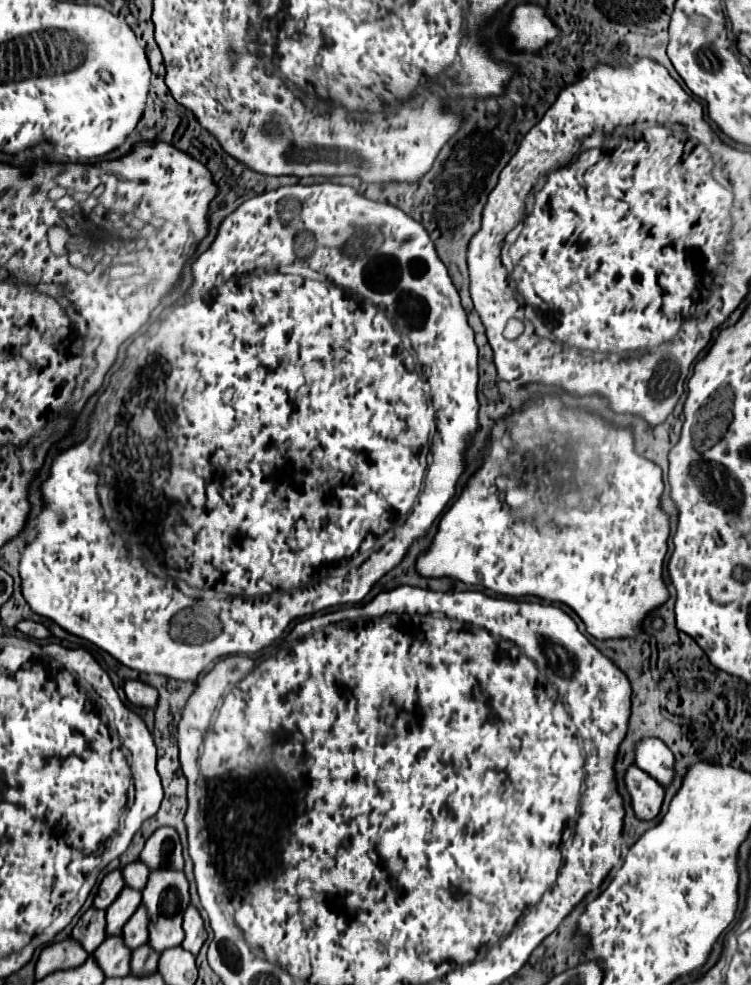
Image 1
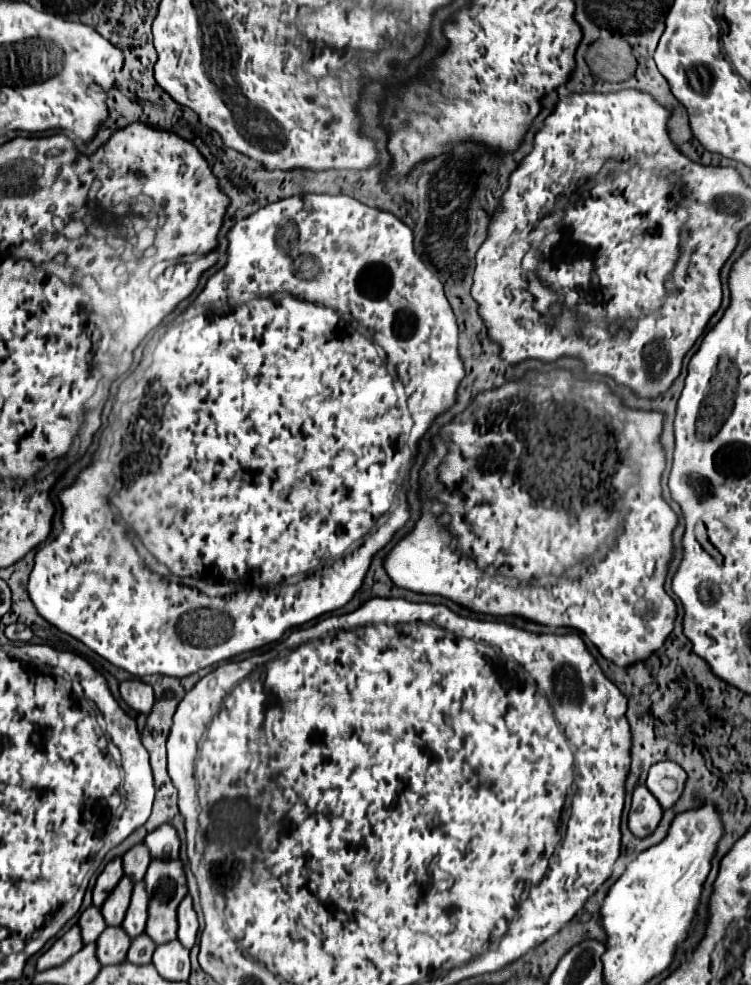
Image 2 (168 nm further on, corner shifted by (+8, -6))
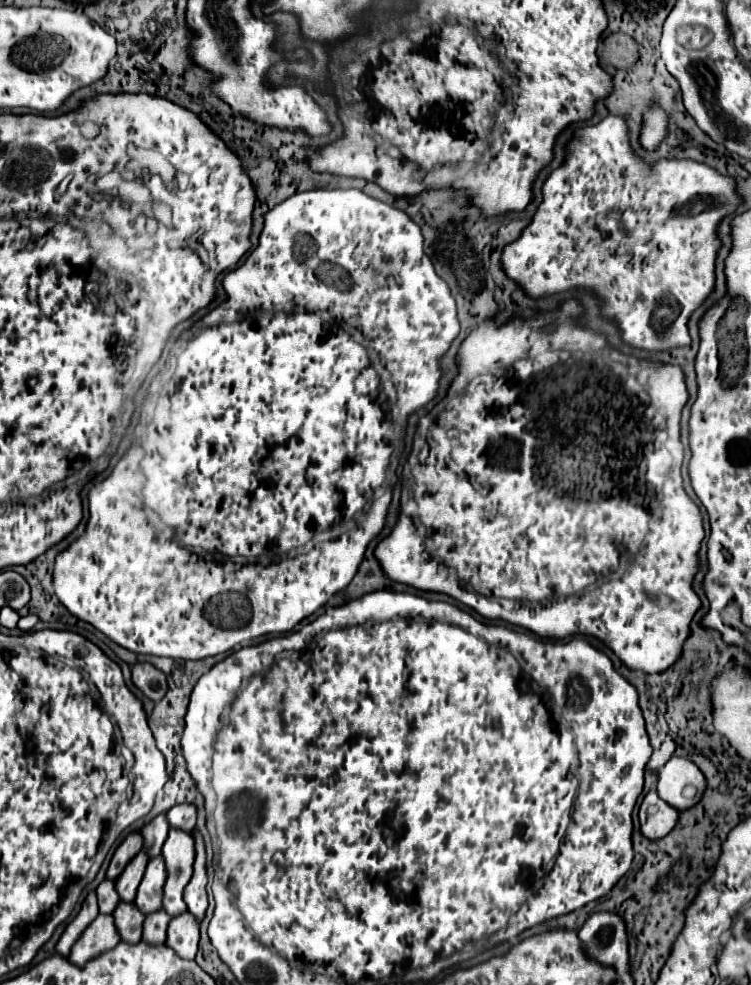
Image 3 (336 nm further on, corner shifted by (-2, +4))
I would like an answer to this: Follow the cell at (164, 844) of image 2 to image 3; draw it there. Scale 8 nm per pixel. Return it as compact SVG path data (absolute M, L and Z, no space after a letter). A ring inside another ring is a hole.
M193 803L175 805L167 813L167 819L169 819L171 827L177 827L177 829L183 829L183 831L191 833L193 827L195 827L195 821L197 821L197 807Z

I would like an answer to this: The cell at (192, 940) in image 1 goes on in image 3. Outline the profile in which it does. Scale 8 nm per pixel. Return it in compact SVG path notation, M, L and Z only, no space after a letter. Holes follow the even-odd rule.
M197 829L193 831L193 837L195 837L195 865L193 865L193 877L191 877L189 885L185 887L185 903L187 903L189 911L197 917L197 921L201 921L205 917L205 909L207 909L205 843L203 843L203 837L197 833Z

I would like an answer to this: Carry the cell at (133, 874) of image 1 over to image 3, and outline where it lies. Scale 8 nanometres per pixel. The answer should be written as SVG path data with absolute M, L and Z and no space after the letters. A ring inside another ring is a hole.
M165 813L155 817L151 823L147 823L141 829L141 835L145 839L145 849L147 849L149 857L155 857L155 855L161 853L161 847L167 839L167 833L169 833L169 825L167 825L167 815Z

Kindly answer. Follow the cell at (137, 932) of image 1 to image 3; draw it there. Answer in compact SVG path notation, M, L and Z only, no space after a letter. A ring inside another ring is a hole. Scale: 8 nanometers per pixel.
M161 855L153 857L147 865L147 871L143 875L143 881L137 889L137 897L135 897L135 905L143 911L143 913L153 913L161 909L161 901L163 901L163 885L167 879L167 871L165 871L165 861Z

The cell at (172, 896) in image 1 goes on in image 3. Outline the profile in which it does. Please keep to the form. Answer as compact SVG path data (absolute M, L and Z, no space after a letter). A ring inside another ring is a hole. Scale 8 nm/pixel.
M171 829L169 837L161 849L161 855L167 865L167 883L163 909L175 917L187 911L183 901L183 889L193 875L193 859L195 859L195 843L193 835L181 829Z

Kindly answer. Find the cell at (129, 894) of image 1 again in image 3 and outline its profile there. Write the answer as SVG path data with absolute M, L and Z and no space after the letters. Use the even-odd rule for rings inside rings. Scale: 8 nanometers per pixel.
M139 851L133 861L125 867L125 871L119 875L119 879L115 881L117 883L117 893L123 901L133 901L135 899L135 893L137 893L137 887L141 883L141 877L145 873L145 867L147 867L147 861L149 861L149 855L147 851Z

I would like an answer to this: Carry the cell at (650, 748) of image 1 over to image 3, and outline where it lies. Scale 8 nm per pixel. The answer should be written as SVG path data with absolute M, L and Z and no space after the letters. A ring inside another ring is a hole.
M673 757L659 771L657 795L665 803L675 807L677 811L685 811L685 809L697 805L699 799L703 797L703 791L705 791L705 777L699 771L699 767L695 767L693 761L687 761L687 759L681 759L681 757ZM685 785L695 785L697 787L697 797L695 799L685 799L681 795Z

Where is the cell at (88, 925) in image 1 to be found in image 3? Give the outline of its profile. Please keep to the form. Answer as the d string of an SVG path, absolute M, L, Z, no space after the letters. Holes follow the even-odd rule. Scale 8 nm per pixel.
M103 879L97 887L97 897L99 897L99 911L113 913L115 905L119 903L119 893L115 891L115 881Z

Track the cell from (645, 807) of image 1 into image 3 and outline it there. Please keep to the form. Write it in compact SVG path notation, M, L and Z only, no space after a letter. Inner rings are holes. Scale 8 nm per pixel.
M649 791L641 803L639 809L639 823L641 823L641 833L651 839L663 839L677 823L679 811L671 809L655 791Z

